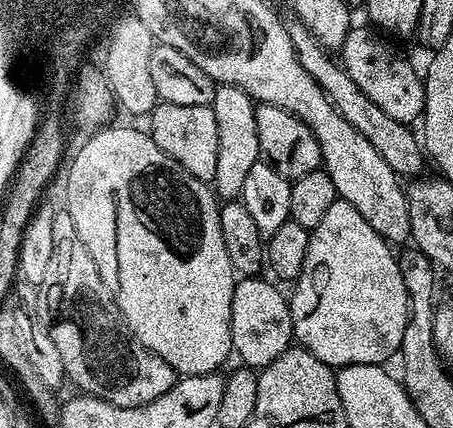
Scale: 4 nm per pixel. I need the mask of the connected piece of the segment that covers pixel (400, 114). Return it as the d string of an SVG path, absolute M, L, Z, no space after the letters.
M356 25L350 29L340 48L340 62L352 81L356 82L369 100L374 105L379 105L388 117L407 125L413 124L412 121L417 118L419 120L425 112L425 82L410 62L388 47L381 34L369 26L366 27Z

